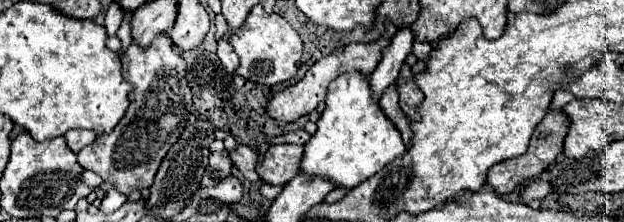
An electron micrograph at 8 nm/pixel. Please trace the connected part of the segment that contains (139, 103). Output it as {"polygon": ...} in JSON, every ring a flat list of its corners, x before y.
{"polygon":[[168,34,154,38,148,48,132,42,120,60,122,76,132,86,130,108,110,134,100,134,98,142,78,154,78,162,130,196,134,190,144,190,154,182,162,158,178,142,192,110,192,90,186,80,186,62,176,52]]}

